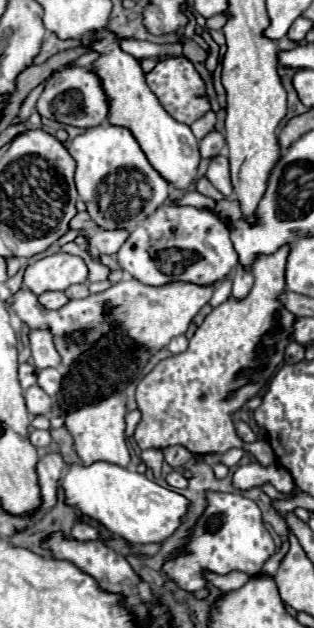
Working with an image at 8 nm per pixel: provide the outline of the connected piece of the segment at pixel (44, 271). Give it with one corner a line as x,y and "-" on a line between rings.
55,253
29,265
23,275
23,285
35,295
47,291
65,291
73,283
87,281
87,267
81,257

